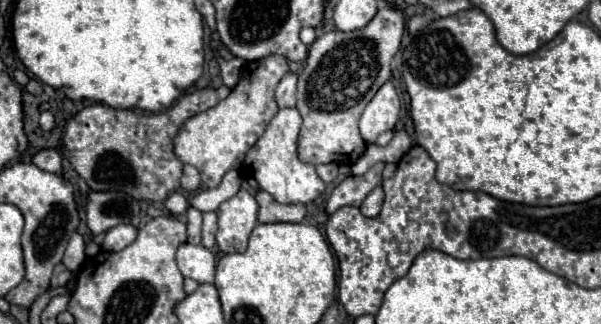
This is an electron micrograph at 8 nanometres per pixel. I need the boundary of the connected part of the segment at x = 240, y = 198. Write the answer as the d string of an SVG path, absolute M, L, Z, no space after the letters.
M240 190L234 198L222 202L216 210L218 232L216 244L222 252L244 252L248 246L248 236L256 226L258 204L256 198Z

